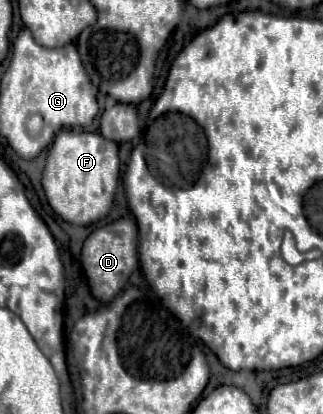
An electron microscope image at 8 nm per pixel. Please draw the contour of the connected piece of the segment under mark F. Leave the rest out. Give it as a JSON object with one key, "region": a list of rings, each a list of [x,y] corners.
{"region":[[[62,130],[46,158],[42,188],[52,210],[70,224],[88,226],[108,214],[120,176],[118,144],[102,138],[98,132]]]}

